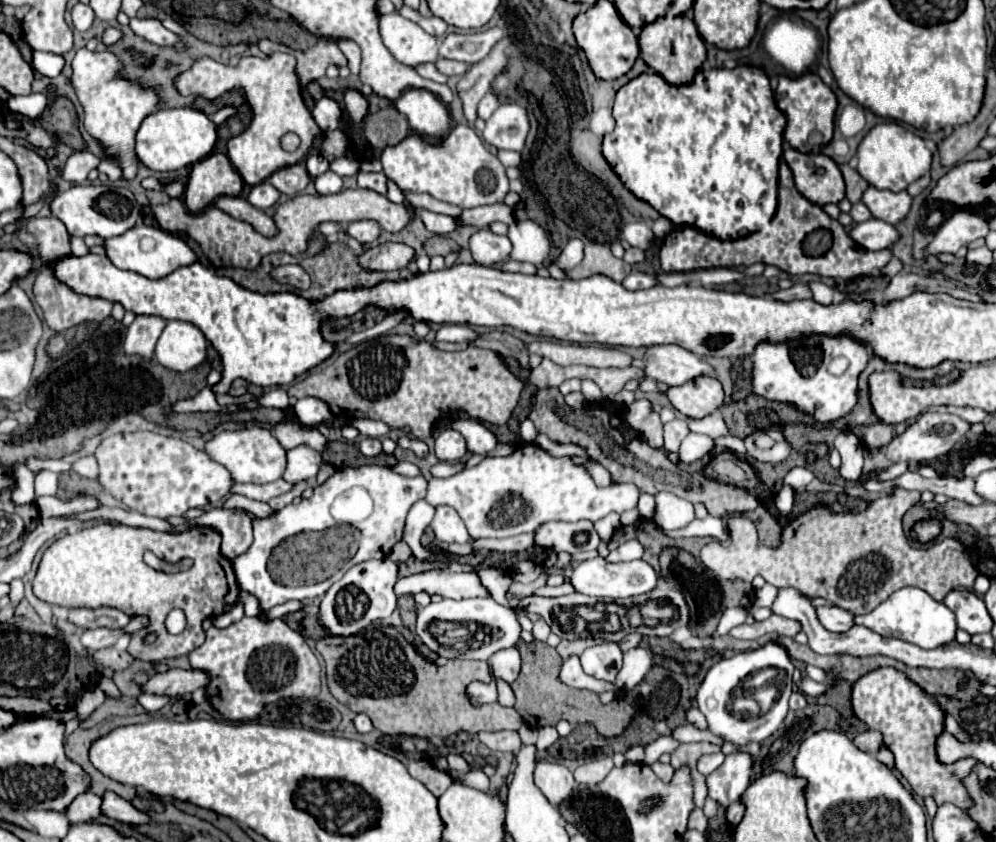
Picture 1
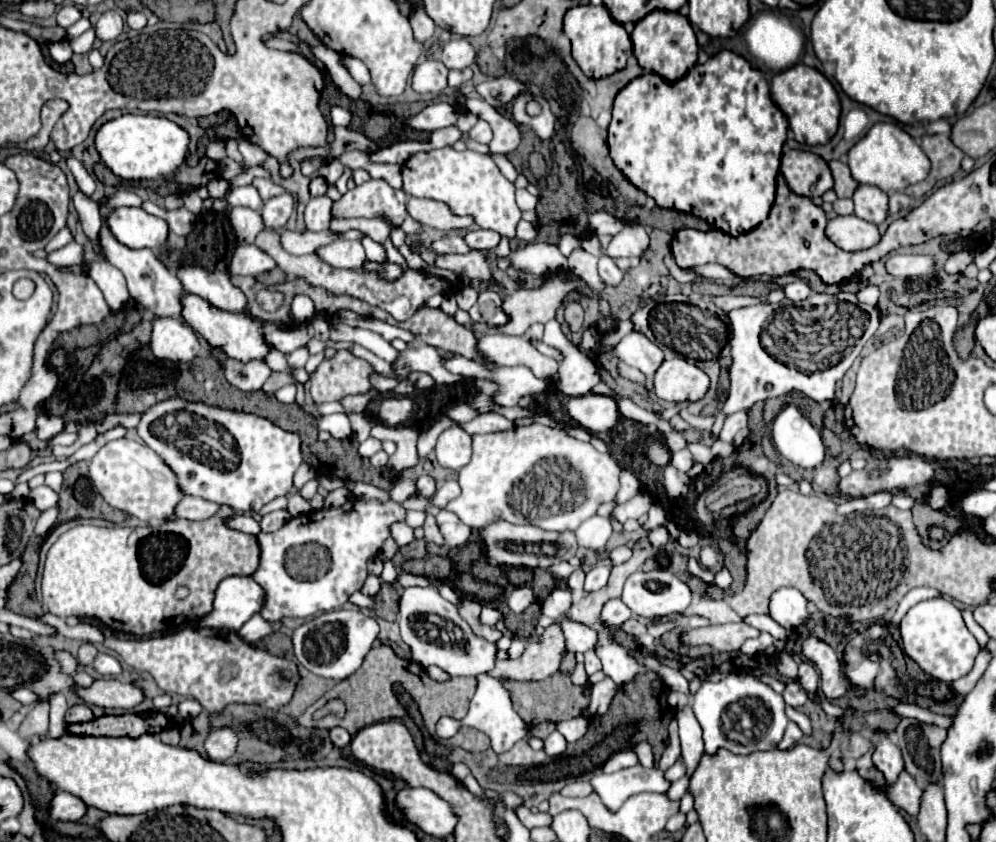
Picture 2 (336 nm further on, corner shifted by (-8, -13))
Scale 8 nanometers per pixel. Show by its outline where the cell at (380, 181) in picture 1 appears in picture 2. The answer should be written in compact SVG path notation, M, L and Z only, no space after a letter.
M368 180L362 186L348 190L340 200L334 202L332 216L337 218L376 218L386 216L392 224L400 226L406 218L406 194L390 188L384 180Z

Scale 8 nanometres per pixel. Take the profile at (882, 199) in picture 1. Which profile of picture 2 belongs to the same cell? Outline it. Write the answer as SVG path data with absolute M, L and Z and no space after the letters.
M858 186L854 192L854 214L872 224L882 224L888 218L888 194L876 186Z

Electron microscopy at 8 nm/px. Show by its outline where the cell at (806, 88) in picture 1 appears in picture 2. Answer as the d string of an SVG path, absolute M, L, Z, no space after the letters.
M796 64L772 78L770 92L772 100L788 116L796 142L806 146L820 146L836 134L840 118L840 100L834 86L818 70L808 68L804 64Z

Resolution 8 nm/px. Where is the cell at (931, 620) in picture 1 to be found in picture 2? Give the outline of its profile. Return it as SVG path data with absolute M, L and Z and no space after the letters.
M934 598L918 602L908 610L902 620L902 646L904 652L934 680L952 684L972 670L974 658L980 650L976 638L966 628L960 610L948 598Z

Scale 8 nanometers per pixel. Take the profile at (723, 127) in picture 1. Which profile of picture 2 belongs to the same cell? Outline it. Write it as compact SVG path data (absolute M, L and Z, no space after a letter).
M724 50L706 64L696 64L674 84L654 74L642 74L622 88L614 100L608 146L628 182L654 198L660 208L698 216L714 230L740 236L754 230L772 208L786 132L788 120L770 98L764 74L746 58Z

